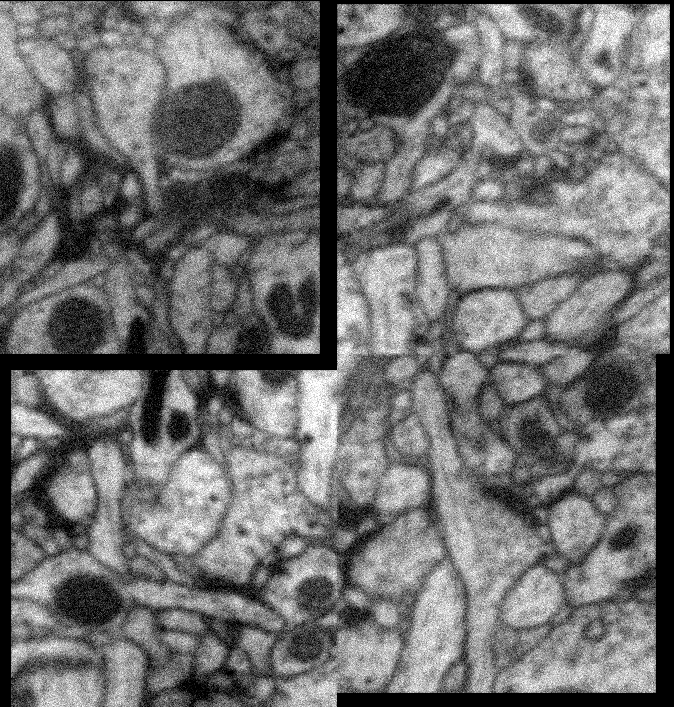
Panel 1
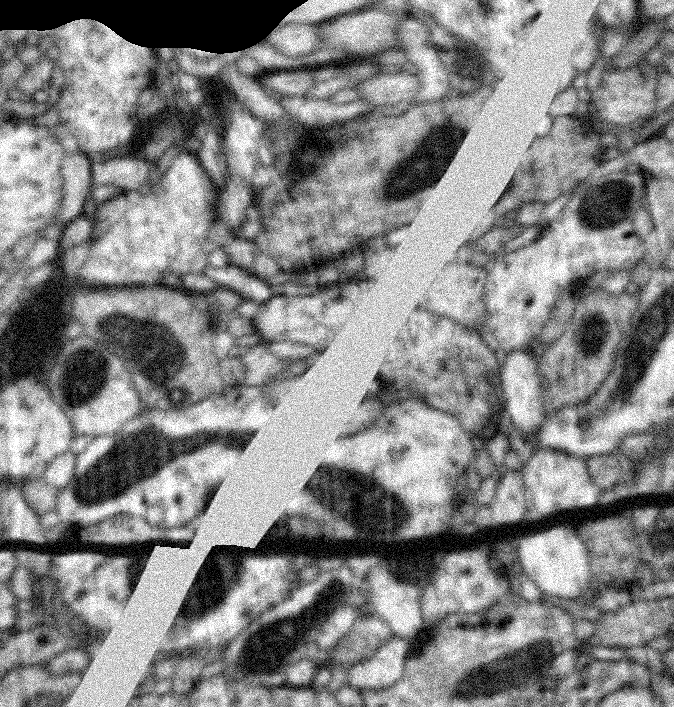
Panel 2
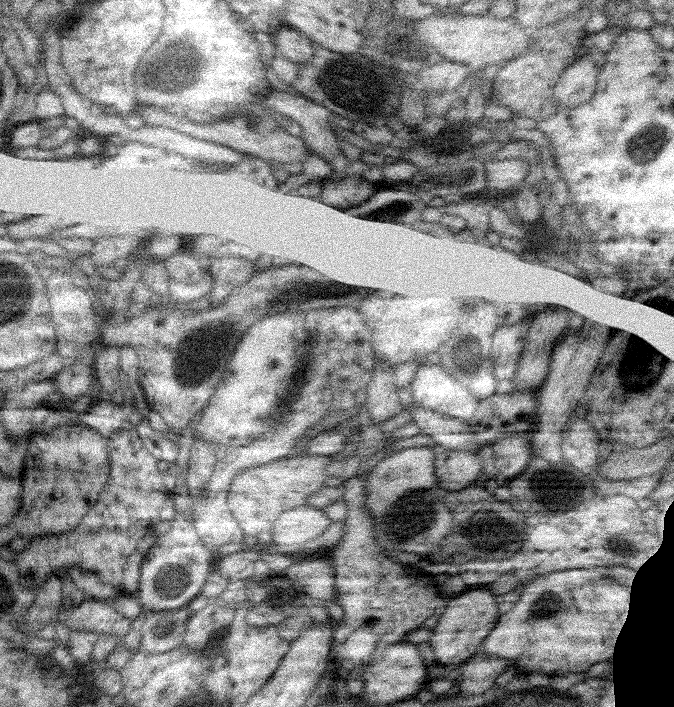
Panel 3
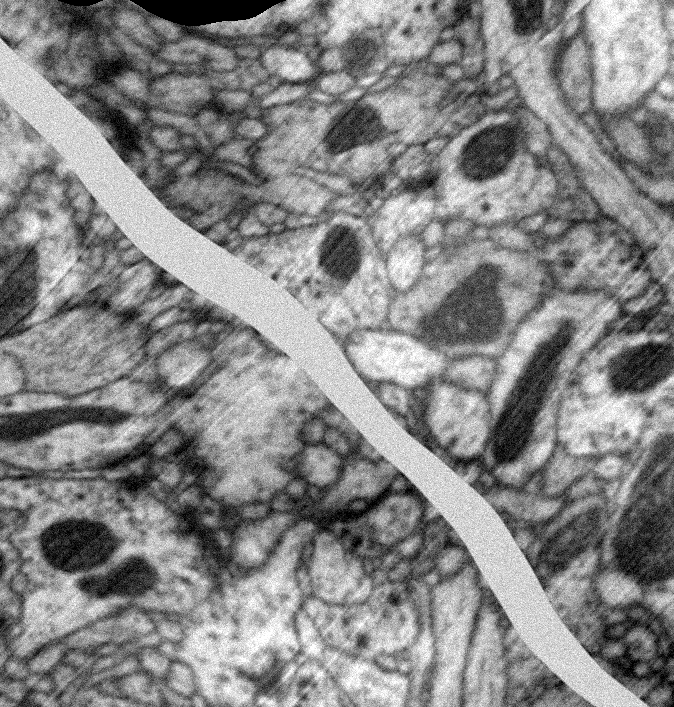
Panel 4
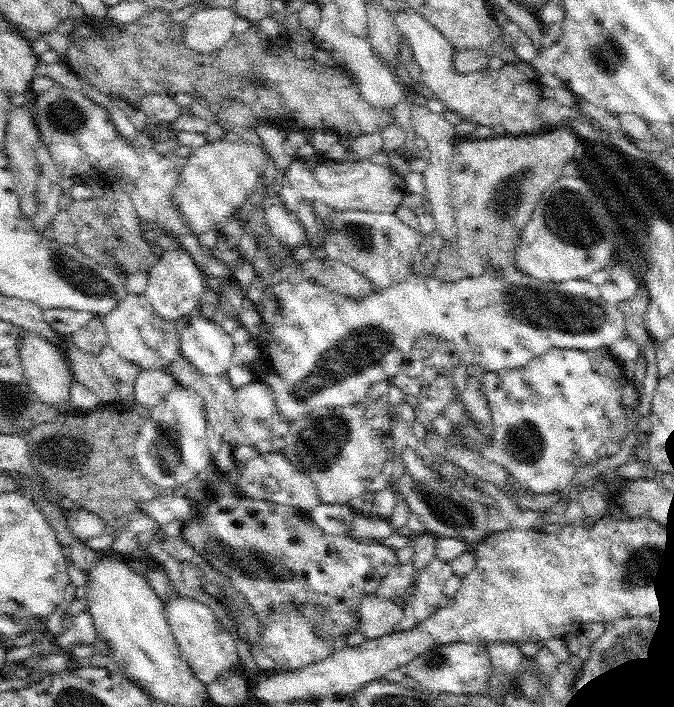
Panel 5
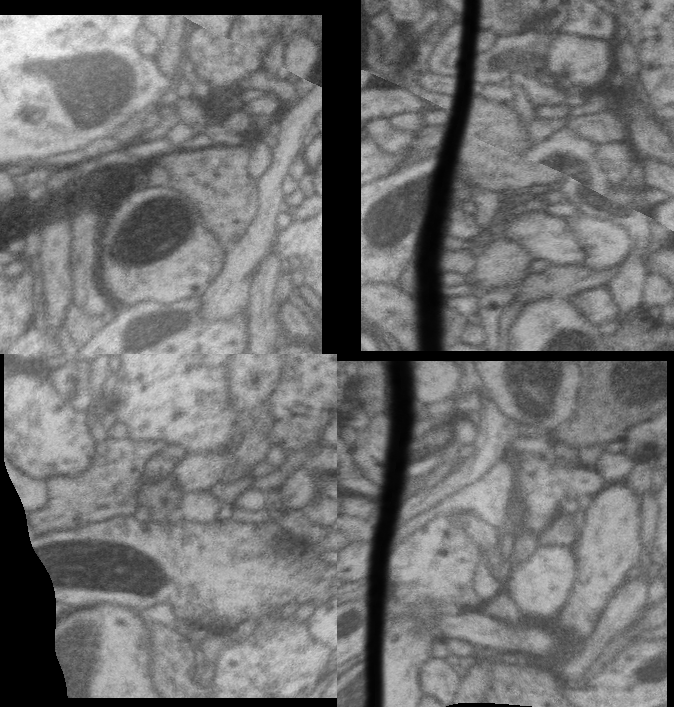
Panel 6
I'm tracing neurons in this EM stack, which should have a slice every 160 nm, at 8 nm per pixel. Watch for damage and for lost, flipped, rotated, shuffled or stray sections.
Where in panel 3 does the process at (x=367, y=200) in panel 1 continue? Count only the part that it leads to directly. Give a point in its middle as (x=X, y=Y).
(x=312, y=118)

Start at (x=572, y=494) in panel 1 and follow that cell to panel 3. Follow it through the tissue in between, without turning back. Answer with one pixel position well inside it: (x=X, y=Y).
(x=470, y=617)

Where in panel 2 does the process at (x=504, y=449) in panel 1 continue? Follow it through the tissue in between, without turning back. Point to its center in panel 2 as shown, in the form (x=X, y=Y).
(x=555, y=556)

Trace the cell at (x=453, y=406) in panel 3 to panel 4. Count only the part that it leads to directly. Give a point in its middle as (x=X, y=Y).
(x=462, y=422)

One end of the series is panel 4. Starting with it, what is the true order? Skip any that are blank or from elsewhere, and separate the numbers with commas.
4, 2, 5, 6, 3, 1

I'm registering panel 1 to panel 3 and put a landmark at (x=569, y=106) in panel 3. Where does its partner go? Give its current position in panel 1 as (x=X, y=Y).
(x=593, y=80)

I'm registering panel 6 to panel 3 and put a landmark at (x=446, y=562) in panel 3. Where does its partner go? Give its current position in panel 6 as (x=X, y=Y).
(x=589, y=431)

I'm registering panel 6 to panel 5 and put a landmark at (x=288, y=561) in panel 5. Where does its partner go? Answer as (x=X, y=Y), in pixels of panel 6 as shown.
(x=433, y=511)

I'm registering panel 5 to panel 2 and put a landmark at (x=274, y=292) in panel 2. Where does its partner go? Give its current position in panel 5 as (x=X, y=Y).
(x=381, y=158)

